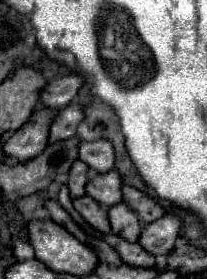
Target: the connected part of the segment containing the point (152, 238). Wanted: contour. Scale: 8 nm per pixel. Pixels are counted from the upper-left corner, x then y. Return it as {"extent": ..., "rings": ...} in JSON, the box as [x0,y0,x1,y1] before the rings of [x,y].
{"extent":[139,215,181,257],"rings":[[[165,215],[143,229],[139,243],[143,243],[143,247],[147,247],[147,251],[151,251],[153,255],[167,257],[175,247],[179,231],[181,219],[177,215]]]}

